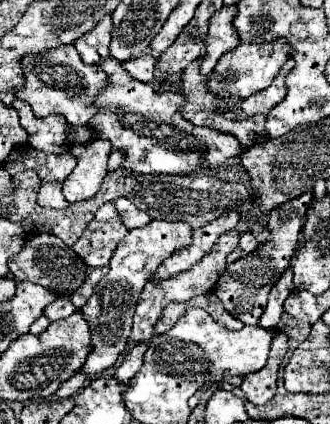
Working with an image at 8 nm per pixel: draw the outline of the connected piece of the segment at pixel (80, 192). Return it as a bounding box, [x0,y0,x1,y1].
[63,139,111,203]

